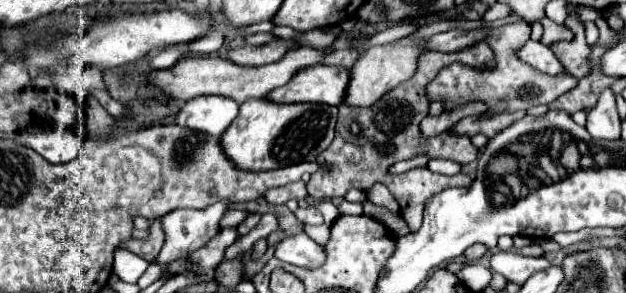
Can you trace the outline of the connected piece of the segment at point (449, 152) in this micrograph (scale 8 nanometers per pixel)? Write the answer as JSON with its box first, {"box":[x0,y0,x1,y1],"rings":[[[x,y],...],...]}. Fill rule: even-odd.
{"box":[307,42,495,200],"rings":[[[479,42],[467,50],[443,54],[443,52],[427,52],[419,60],[419,70],[415,78],[401,82],[393,90],[389,90],[381,100],[377,100],[373,106],[359,108],[359,106],[339,106],[339,120],[337,120],[337,132],[333,144],[319,154],[317,162],[329,164],[331,170],[323,174],[313,174],[307,184],[307,194],[313,200],[329,200],[335,196],[345,196],[347,190],[369,190],[369,184],[375,184],[379,178],[385,180],[389,166],[399,160],[413,158],[417,154],[425,154],[429,158],[449,158],[461,164],[469,164],[477,158],[479,148],[471,144],[469,136],[443,132],[433,138],[425,138],[419,130],[419,122],[429,114],[429,100],[425,94],[427,84],[437,76],[437,72],[445,66],[451,66],[453,62],[471,66],[471,68],[491,68],[495,66],[495,54],[489,48],[489,44]],[[421,98],[423,98],[423,114],[421,114]]]}

